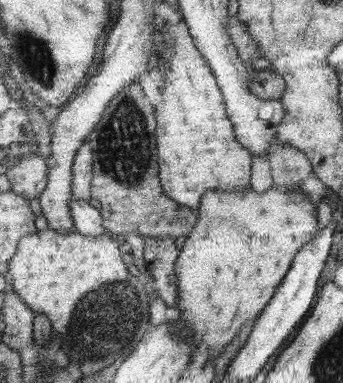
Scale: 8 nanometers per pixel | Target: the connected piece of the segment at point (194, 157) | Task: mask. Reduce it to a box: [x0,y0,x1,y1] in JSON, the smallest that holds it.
[156,20,251,209]

